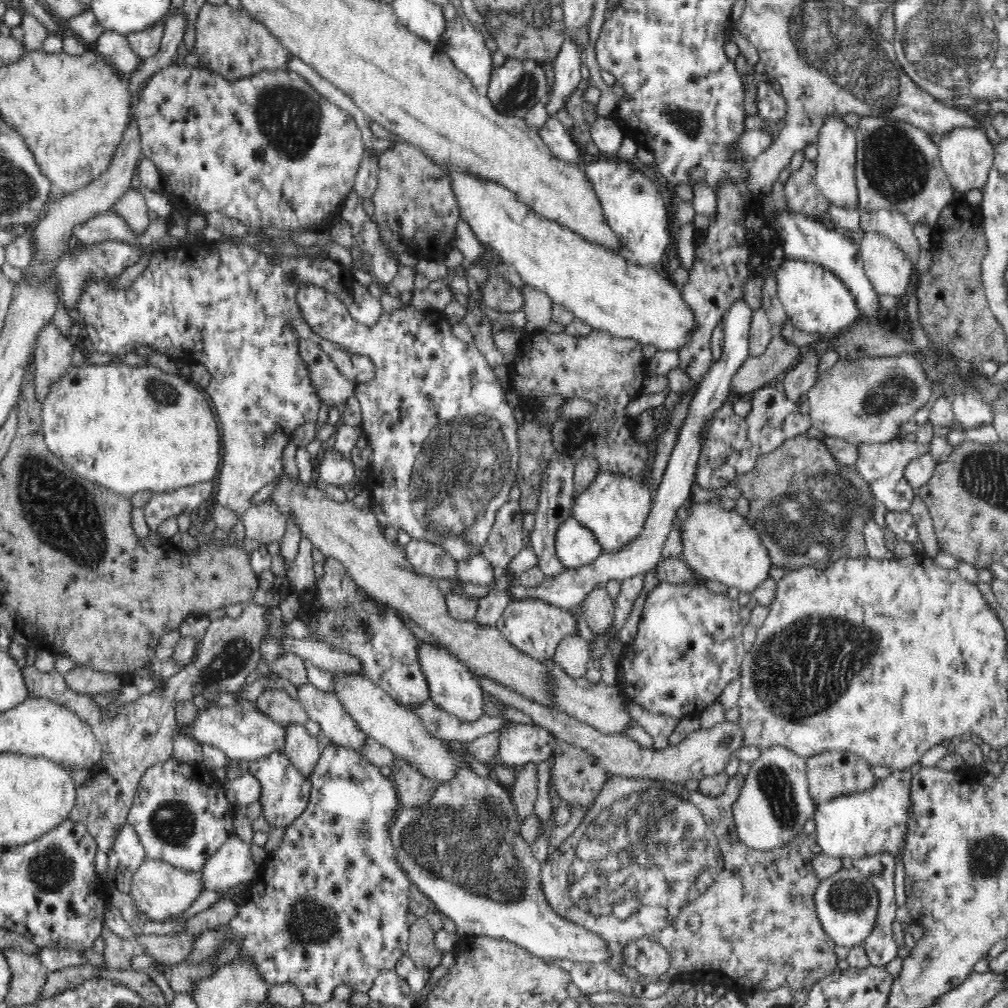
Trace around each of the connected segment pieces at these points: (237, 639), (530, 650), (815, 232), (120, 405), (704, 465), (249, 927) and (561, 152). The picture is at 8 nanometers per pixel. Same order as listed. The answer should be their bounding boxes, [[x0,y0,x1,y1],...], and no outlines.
[[22,602,272,854],[495,598,578,664],[774,213,882,319],[41,363,220,497],[695,384,812,490],[186,745,412,1005],[538,116,589,166]]

